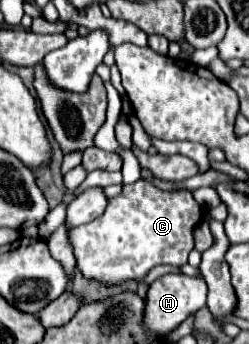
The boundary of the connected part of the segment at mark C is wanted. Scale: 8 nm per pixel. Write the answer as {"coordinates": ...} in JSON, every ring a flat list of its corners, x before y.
{"coordinates":[[139,179,131,185,123,185,123,191,107,201,105,213,101,217,97,217,93,223,85,223,81,227,71,229,67,235,73,247,73,255,77,259,77,267,83,277,105,285,119,285,125,281,141,281,157,265,185,265,187,255,193,249,193,229,201,219,203,213,199,203,187,201,187,193,161,191,145,179]]}

